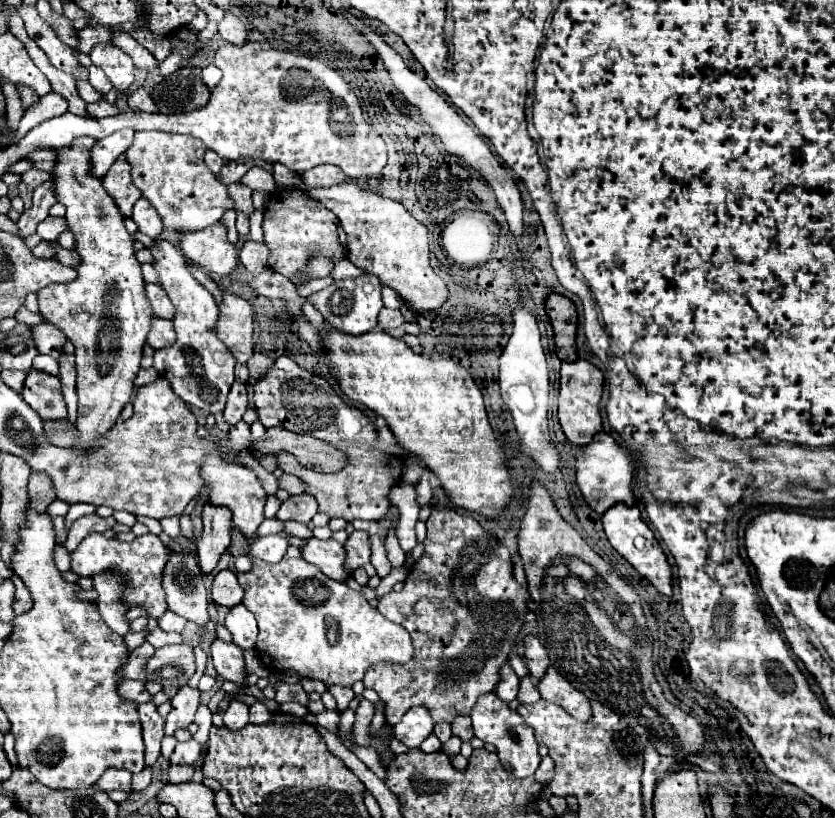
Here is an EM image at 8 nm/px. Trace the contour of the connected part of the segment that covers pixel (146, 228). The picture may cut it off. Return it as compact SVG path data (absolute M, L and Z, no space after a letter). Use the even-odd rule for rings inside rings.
M140 198L134 204L134 212L132 212L132 220L136 222L138 230L150 238L156 238L162 232L162 220L158 216L158 212L154 210L154 206L150 206L150 202L146 198Z

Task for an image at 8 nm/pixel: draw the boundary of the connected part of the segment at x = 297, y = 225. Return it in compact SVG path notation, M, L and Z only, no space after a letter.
M298 190L272 192L264 212L262 230L264 230L264 244L270 248L270 258L268 258L270 268L292 280L296 286L312 278L330 276L334 264L346 258L348 254L346 234L342 226L338 226L338 218L334 218L334 214L326 206L310 200L306 194Z

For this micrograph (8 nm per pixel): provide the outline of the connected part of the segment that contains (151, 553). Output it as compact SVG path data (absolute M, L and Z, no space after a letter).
M90 532L74 552L70 552L70 570L78 576L92 578L94 574L106 574L114 572L122 576L122 582L126 590L122 592L122 598L126 598L126 606L140 606L146 610L148 618L160 620L164 616L166 600L164 590L160 586L162 582L162 570L168 560L168 550L154 534L138 536L134 542L120 542L114 538L106 538L100 532Z

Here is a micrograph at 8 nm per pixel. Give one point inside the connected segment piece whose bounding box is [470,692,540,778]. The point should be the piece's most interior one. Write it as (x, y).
(493, 722)

